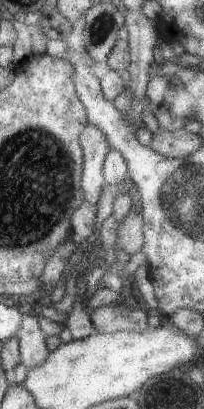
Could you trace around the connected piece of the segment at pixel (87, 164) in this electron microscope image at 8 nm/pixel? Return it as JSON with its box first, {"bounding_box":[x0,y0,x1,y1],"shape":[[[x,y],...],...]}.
{"bounding_box":[80,125,110,205],"shape":[[[88,125],[80,133],[80,147],[82,147],[82,177],[80,177],[80,187],[84,201],[98,205],[100,189],[104,187],[104,159],[110,153],[110,145],[106,143],[104,133]]]}

